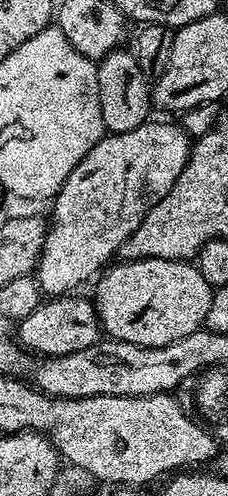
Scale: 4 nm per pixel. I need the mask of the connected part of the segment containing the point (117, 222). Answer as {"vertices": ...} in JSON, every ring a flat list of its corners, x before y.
{"vertices":[[155,119,134,127,134,131,108,133,101,137,98,144,90,147,74,171,70,171,66,183,62,183,51,202,52,217,48,221,48,234,34,270,41,294,49,298,63,297,79,290,76,288,83,281,91,282,119,254,122,243,126,243,126,239,138,231,138,223,142,223,148,212,168,194,170,187,174,187,178,175,182,175,182,167,186,167,192,147,189,133,179,124,171,125,168,121]]}

